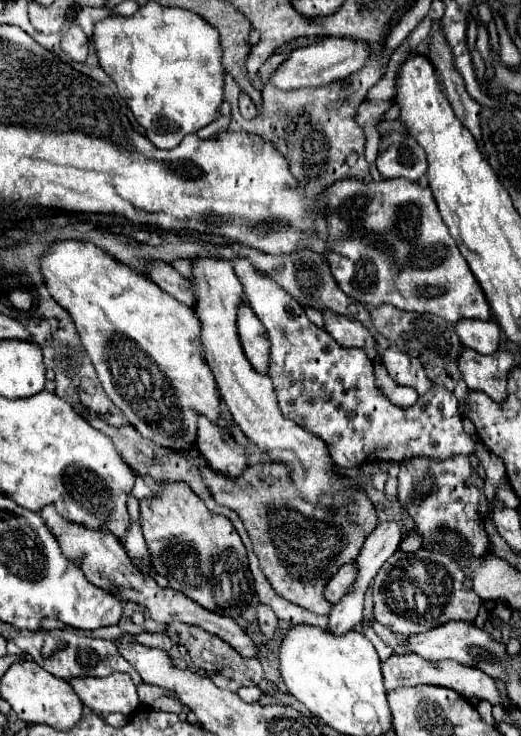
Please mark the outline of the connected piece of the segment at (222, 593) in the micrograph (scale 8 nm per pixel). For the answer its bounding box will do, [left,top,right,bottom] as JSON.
[140,481,254,619]

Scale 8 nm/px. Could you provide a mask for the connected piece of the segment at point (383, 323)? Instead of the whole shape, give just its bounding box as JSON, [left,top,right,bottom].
[370,303,462,391]

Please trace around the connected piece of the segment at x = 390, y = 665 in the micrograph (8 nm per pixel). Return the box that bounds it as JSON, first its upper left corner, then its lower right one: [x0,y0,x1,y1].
[382,653,504,705]

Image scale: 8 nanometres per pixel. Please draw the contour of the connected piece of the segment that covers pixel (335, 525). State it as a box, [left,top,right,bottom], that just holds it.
[184,445,376,613]

